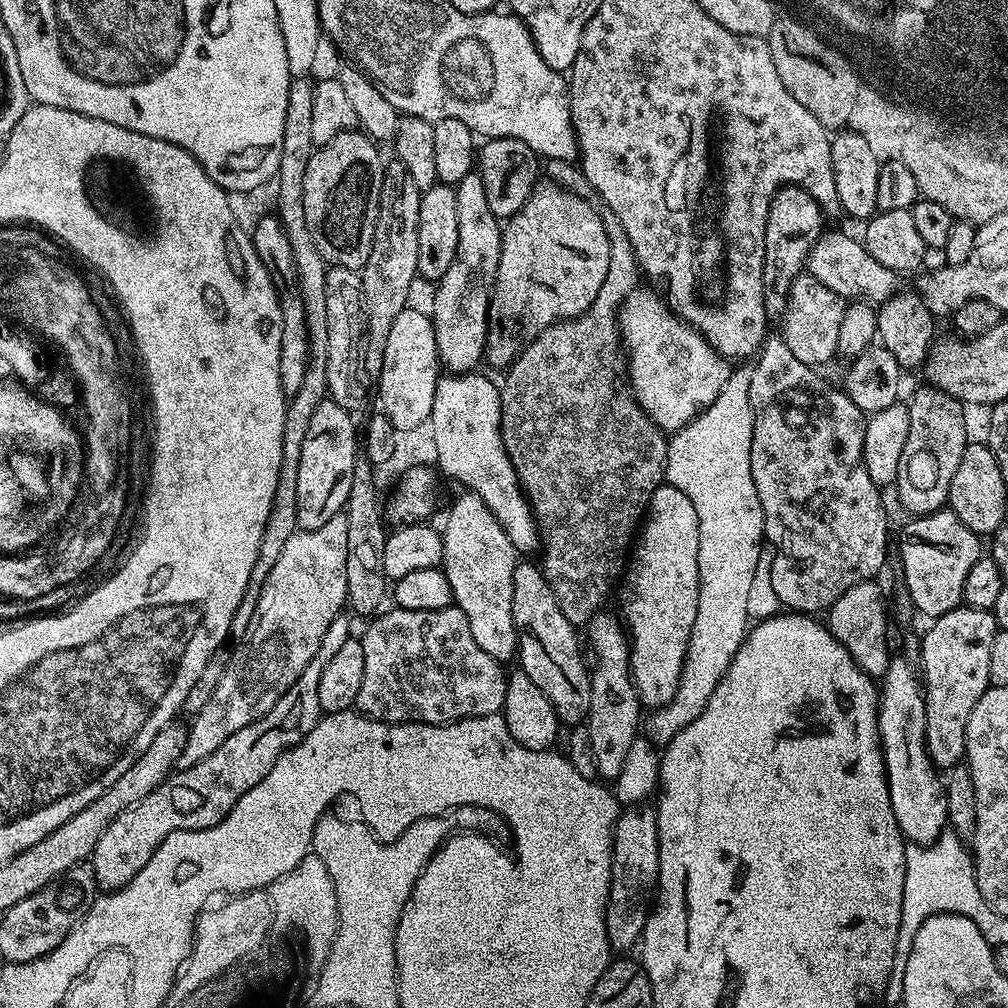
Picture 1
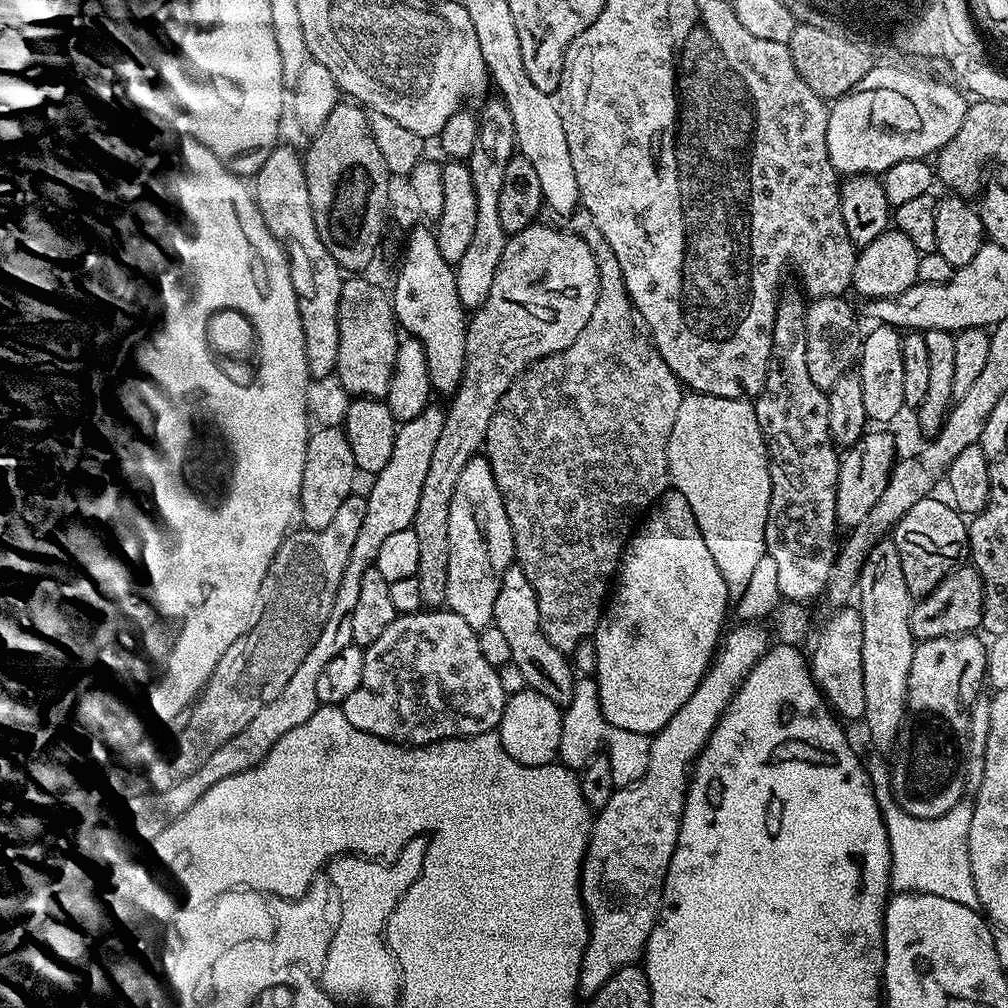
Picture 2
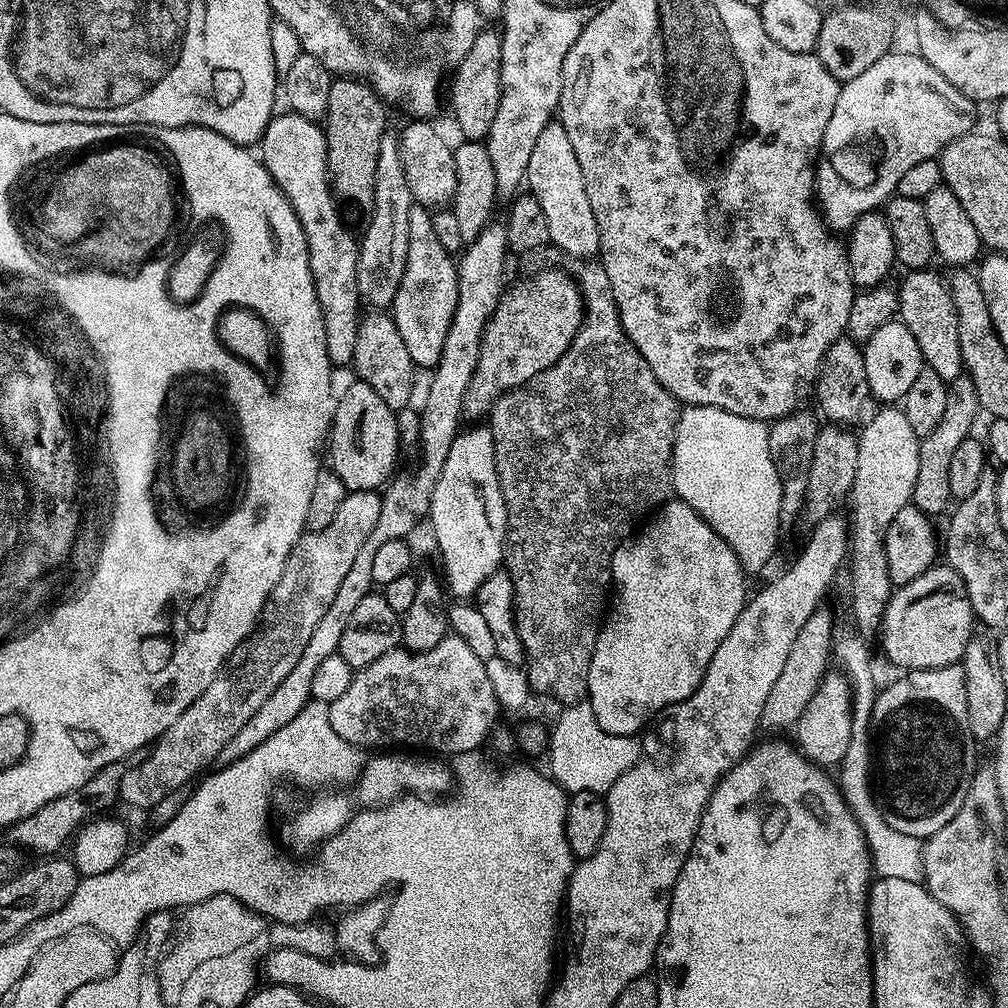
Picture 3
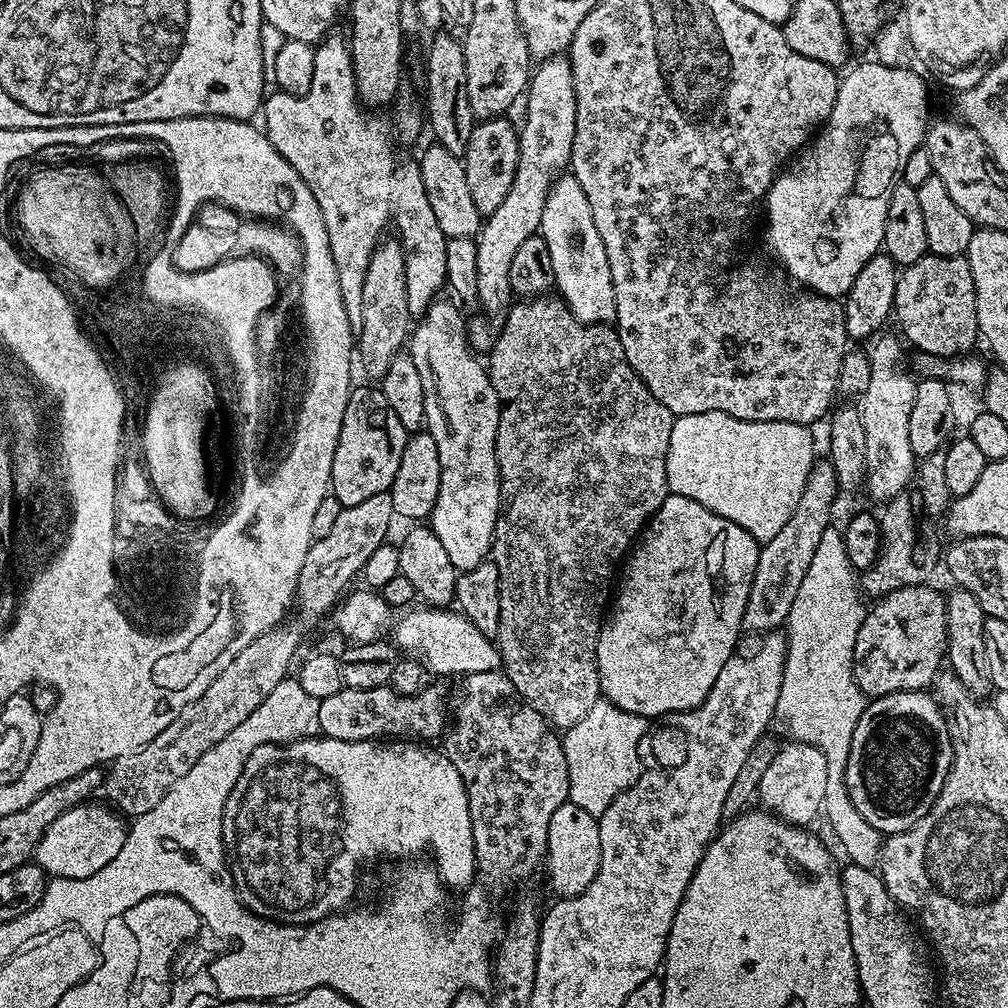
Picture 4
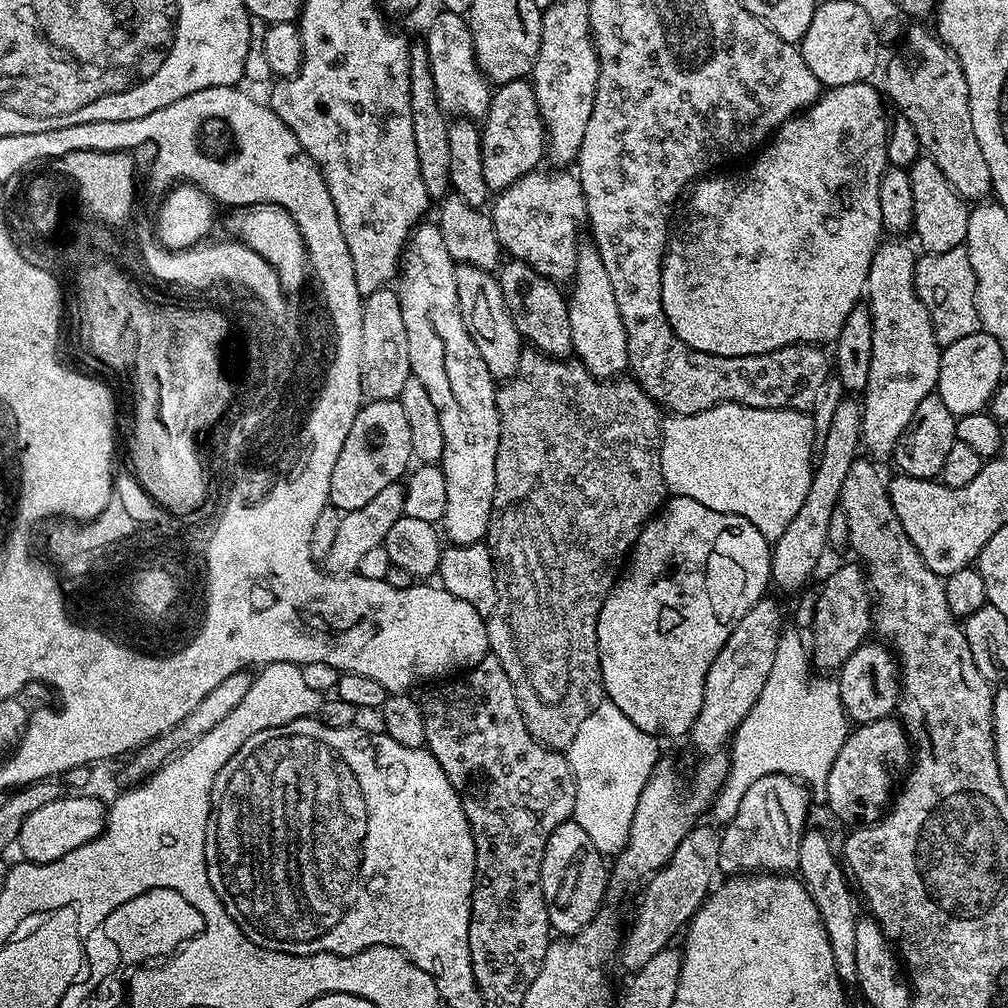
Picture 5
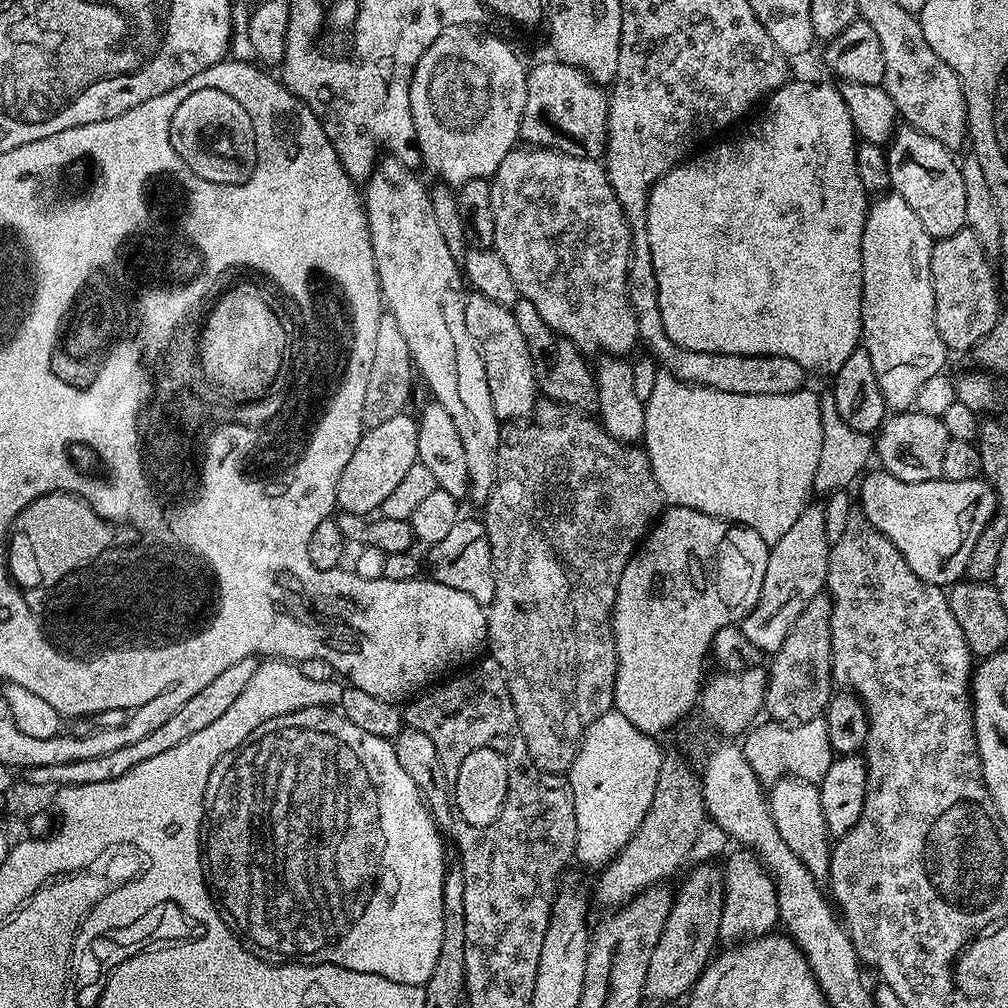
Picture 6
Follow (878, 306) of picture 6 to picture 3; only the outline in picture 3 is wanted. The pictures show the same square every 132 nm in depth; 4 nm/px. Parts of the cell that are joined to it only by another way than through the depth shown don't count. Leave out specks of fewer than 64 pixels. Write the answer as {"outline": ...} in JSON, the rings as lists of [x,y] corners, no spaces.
{"outline":[[[880,406],[867,417],[858,432],[858,470],[854,473],[854,486],[850,493],[852,516],[850,515],[850,564],[852,560],[852,616],[861,633],[875,633],[882,622],[884,608],[892,596],[894,585],[888,576],[884,532],[894,522],[898,510],[909,507],[914,478],[918,478],[918,450],[921,437],[914,434],[903,407]]]}

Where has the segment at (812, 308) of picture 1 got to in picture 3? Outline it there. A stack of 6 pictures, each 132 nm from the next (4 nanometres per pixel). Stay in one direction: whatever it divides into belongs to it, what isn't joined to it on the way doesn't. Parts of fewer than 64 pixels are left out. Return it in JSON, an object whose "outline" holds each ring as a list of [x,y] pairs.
{"outline":[[[841,338],[834,341],[822,358],[820,372],[816,375],[814,396],[816,392],[816,404],[821,412],[819,415],[824,415],[825,421],[841,426],[860,426],[865,423],[873,407],[870,364],[866,356],[864,360],[860,348],[861,345],[857,341]]]}

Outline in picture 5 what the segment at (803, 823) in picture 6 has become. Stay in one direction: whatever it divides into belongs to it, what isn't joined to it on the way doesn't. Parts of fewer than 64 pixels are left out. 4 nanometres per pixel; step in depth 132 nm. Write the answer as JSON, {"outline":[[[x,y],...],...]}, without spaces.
{"outline":[[[805,831],[802,842],[798,846],[798,876],[807,886],[810,896],[814,898],[814,904],[818,906],[826,936],[830,938],[830,948],[834,950],[834,962],[840,979],[845,985],[852,986],[855,985],[858,974],[856,935],[858,922],[861,919],[856,913],[858,898],[846,875],[846,868],[841,857],[837,853],[836,856],[832,853],[832,844],[828,841],[827,834],[812,831]]]}

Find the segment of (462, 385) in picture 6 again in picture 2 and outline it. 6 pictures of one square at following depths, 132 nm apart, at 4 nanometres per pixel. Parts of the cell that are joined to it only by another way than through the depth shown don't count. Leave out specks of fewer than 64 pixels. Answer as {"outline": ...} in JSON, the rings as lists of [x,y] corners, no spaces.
{"outline":[[[474,455],[462,469],[458,486],[454,486],[454,498],[450,498],[450,576],[446,578],[450,611],[466,618],[471,628],[483,630],[491,625],[502,574],[515,559],[510,518],[506,518],[506,506],[502,506],[492,467],[487,455]]]}

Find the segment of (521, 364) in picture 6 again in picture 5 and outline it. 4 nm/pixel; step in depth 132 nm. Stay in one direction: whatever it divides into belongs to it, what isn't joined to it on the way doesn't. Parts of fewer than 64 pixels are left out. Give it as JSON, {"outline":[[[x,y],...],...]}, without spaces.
{"outline":[[[457,264],[454,270],[454,283],[458,286],[458,310],[462,314],[462,322],[474,342],[478,346],[478,354],[482,354],[482,362],[486,362],[486,370],[490,370],[493,381],[503,382],[516,373],[522,351],[522,337],[514,326],[514,318],[506,310],[506,298],[502,298],[502,286],[499,279],[489,269]]]}

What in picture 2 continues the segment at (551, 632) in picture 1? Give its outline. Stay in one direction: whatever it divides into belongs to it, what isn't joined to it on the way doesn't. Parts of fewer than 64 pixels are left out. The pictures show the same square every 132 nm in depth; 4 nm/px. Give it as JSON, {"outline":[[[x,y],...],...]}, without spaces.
{"outline":[[[513,562],[502,574],[502,586],[498,590],[498,602],[494,604],[492,624],[502,630],[504,637],[510,642],[511,663],[520,671],[523,682],[529,689],[550,698],[551,702],[559,706],[573,703],[572,695],[577,677],[572,676],[572,668],[568,665],[569,657],[546,638],[540,625],[540,611],[538,598],[534,594],[534,586],[520,569],[520,565]]]}

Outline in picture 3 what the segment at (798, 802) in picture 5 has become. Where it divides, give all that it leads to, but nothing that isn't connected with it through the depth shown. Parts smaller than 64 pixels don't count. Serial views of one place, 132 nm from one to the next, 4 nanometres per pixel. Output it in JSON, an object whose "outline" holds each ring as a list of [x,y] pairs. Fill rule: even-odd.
{"outline":[[[829,671],[806,706],[794,729],[794,744],[813,764],[828,770],[843,762],[846,746],[850,746],[852,729],[852,684],[839,671]],[[837,672],[837,673],[836,673]]]}

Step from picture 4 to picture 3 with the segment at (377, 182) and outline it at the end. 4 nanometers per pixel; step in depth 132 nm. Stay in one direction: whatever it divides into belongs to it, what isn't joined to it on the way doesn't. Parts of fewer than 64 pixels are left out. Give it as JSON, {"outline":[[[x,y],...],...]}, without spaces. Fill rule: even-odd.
{"outline":[[[284,110],[281,116],[280,113],[273,115],[266,126],[258,141],[258,155],[270,178],[274,178],[284,192],[304,231],[308,265],[318,294],[318,306],[322,310],[322,322],[326,326],[326,354],[333,366],[351,365],[362,319],[362,301],[356,292],[358,240],[344,225],[338,201],[332,195],[328,178],[328,143],[323,127],[317,121]],[[413,206],[410,210],[411,246],[408,253],[408,287],[402,292],[402,302],[393,305],[392,319],[398,326],[398,332],[406,344],[412,362],[421,369],[435,369],[442,358],[442,346],[446,346],[446,334],[450,330],[450,322],[454,318],[454,310],[458,306],[458,278],[456,277],[457,261],[453,253],[448,252],[438,242],[432,225],[432,212],[423,206]]]}

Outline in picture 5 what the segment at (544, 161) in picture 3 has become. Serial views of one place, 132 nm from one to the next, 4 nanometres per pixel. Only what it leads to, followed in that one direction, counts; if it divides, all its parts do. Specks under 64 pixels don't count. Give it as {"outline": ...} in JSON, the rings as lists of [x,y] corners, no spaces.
{"outline":[[[581,247],[570,287],[572,296],[570,292],[567,302],[573,353],[590,370],[590,374],[600,380],[623,377],[629,371],[626,330],[622,326],[622,314],[618,314],[618,302],[614,302],[614,286],[610,286],[606,266],[602,266],[602,258],[595,247]]]}

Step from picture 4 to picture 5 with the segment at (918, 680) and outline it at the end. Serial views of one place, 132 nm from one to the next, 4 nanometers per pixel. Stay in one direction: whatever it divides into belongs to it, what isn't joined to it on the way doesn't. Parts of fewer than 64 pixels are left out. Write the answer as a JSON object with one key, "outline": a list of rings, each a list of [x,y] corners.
{"outline":[[[880,642],[872,643],[860,644],[838,670],[844,713],[856,726],[889,719],[900,703],[899,663],[891,648]]]}

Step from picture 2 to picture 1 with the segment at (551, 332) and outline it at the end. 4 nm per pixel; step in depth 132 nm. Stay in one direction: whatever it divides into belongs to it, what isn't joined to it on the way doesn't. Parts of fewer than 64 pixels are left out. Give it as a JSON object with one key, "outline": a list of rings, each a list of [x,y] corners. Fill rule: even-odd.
{"outline":[[[537,179],[522,210],[507,217],[501,231],[501,258],[490,308],[508,320],[491,325],[492,349],[487,353],[487,363],[511,365],[513,353],[504,351],[512,344],[508,336],[516,332],[512,320],[521,320],[521,330],[528,338],[535,338],[559,320],[583,314],[590,302],[598,298],[598,290],[606,282],[606,270],[610,270],[610,238],[606,238],[606,226],[602,226],[595,203],[567,192],[552,180]],[[528,284],[540,288],[528,288]]]}

